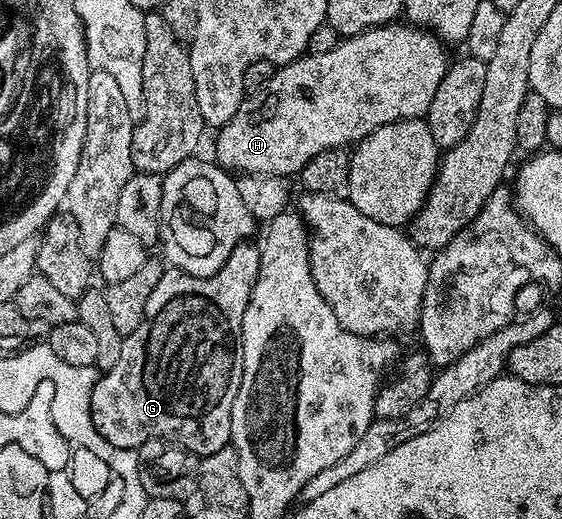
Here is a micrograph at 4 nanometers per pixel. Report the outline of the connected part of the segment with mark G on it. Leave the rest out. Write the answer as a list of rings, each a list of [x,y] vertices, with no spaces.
[[[251,240],[239,242],[237,248],[229,252],[229,260],[225,260],[213,276],[202,278],[184,270],[164,269],[157,288],[149,295],[149,304],[145,304],[145,320],[141,320],[137,332],[124,337],[121,360],[95,379],[91,419],[109,444],[135,450],[151,438],[163,438],[196,456],[212,454],[231,445],[233,400],[237,400],[243,375],[243,317],[261,268],[259,246],[253,243]]]

